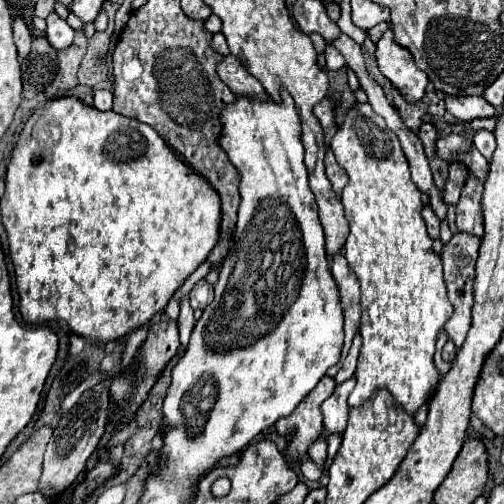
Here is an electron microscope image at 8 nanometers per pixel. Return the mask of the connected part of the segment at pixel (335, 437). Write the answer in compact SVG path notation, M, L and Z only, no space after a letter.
M330 433L328 435L328 461L326 461L326 469L332 463L338 447L340 447L340 441L342 441L342 433Z

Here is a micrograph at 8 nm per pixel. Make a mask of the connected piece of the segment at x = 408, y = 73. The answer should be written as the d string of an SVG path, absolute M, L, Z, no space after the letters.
M386 29L378 41L376 61L380 71L400 89L408 101L418 101L424 97L428 75L416 67L412 53L394 41L392 29Z

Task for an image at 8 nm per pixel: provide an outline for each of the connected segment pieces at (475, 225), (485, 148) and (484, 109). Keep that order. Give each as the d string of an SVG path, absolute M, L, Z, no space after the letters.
M472 173L462 189L460 201L456 205L456 225L458 231L482 237L484 233L484 219L480 213L480 199L482 199L482 185L484 181L478 181Z
M488 129L476 131L476 135L474 135L474 145L476 145L476 149L478 149L486 159L490 159L492 153L494 153L494 133L488 131Z
M444 95L446 111L458 121L472 121L476 117L492 117L500 115L500 109L494 109L484 97L450 97Z

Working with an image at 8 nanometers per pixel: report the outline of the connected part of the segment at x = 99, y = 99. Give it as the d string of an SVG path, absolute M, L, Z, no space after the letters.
M106 89L96 91L96 93L94 93L94 107L100 109L100 111L112 109L112 93L106 91Z

